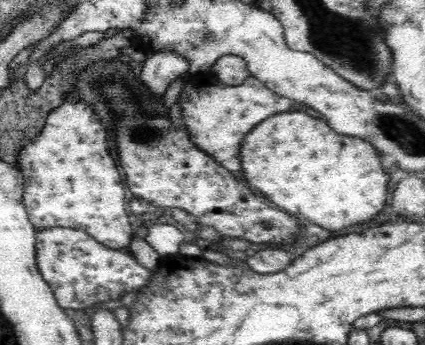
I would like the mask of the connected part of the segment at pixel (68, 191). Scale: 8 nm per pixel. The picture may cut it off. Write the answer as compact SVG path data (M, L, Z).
M74 101L63 103L59 109L49 113L43 131L27 145L23 145L23 149L17 153L17 168L23 175L24 204L35 231L57 226L75 228L87 232L107 247L116 250L127 249L135 236L135 226L129 222L125 210L127 189L121 182L115 157L111 155L109 131L101 123L93 105Z

